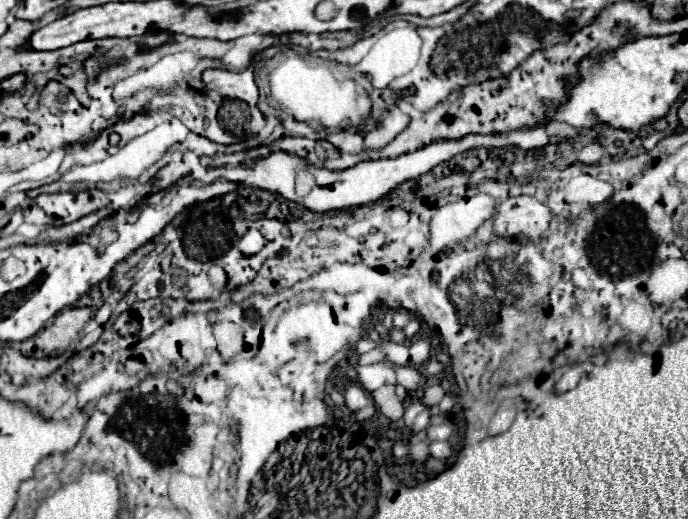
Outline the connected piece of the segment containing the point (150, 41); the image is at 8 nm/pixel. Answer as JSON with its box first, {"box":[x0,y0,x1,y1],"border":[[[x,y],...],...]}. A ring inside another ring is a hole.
{"box":[141,32,171,48],"border":[[[147,32],[147,34],[145,34],[145,40],[143,40],[141,44],[147,46],[147,48],[155,48],[155,46],[167,42],[169,38],[171,38],[169,32]]]}

